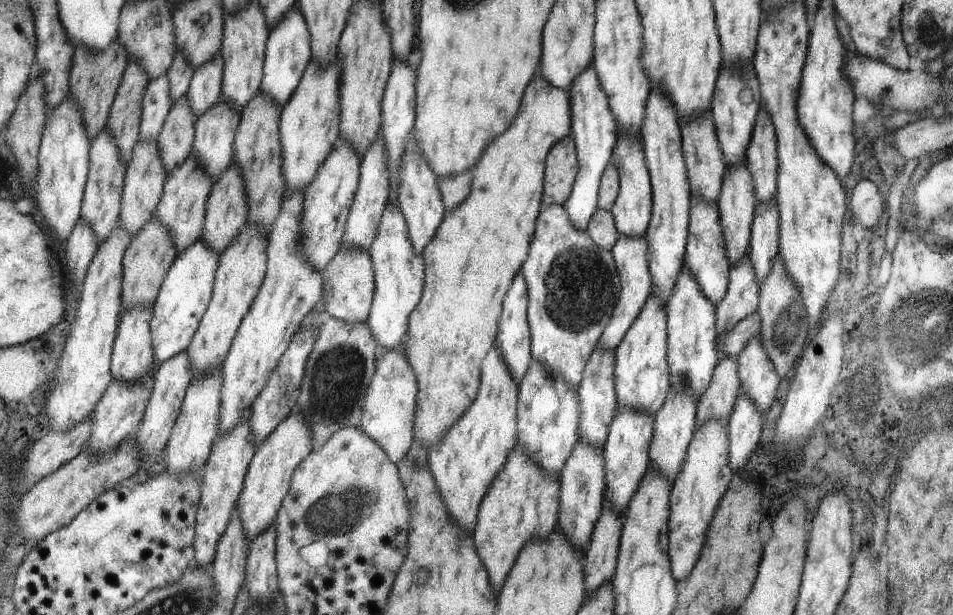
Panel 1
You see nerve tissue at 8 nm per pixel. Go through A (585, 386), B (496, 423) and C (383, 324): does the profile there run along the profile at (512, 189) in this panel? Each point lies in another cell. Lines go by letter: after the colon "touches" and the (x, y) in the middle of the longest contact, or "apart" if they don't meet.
A: apart
B: touches (453, 422)
C: touches (420, 297)

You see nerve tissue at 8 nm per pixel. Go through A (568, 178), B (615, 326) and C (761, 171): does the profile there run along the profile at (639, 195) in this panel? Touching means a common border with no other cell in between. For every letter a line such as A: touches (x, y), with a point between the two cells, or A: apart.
A: apart
B: touches (631, 235)
C: apart

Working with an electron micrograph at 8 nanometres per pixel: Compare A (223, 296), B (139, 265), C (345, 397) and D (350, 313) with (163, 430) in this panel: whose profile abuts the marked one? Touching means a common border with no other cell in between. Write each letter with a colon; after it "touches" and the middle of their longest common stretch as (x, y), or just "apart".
A: touches (190, 364)
B: apart
C: apart
D: apart

